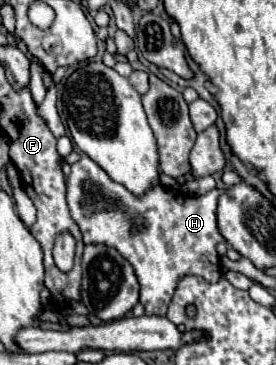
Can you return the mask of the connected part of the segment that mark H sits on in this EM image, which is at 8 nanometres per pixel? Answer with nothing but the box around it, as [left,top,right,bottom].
[67,154,225,316]

